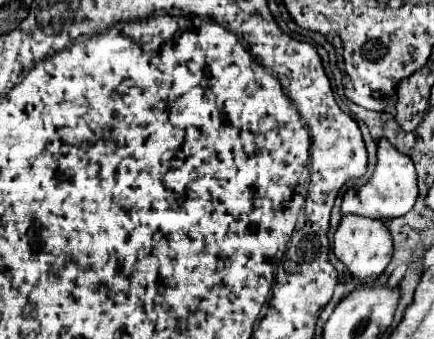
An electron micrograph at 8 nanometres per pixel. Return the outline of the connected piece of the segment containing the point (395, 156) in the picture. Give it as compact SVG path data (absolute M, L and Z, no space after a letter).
M381 138L377 144L377 164L367 184L359 188L351 188L343 196L343 214L359 214L367 218L379 218L379 220L391 220L397 216L407 214L417 200L417 172L411 164L411 158L403 156L397 148L391 148L391 142Z

